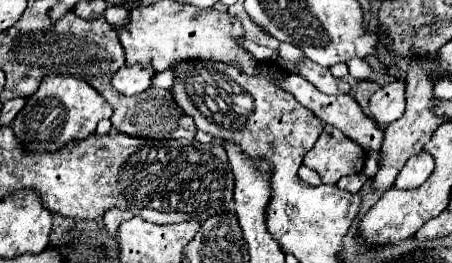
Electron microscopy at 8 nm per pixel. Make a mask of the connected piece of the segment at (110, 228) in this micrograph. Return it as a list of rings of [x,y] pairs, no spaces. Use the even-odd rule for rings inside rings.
[[[113,208],[113,210],[107,210],[107,212],[105,212],[105,216],[103,216],[103,222],[105,222],[107,234],[109,234],[111,238],[117,238],[119,224],[121,224],[123,220],[131,218],[131,216],[133,216],[133,214],[131,214],[131,212],[125,212],[125,210],[117,210],[117,208]]]

